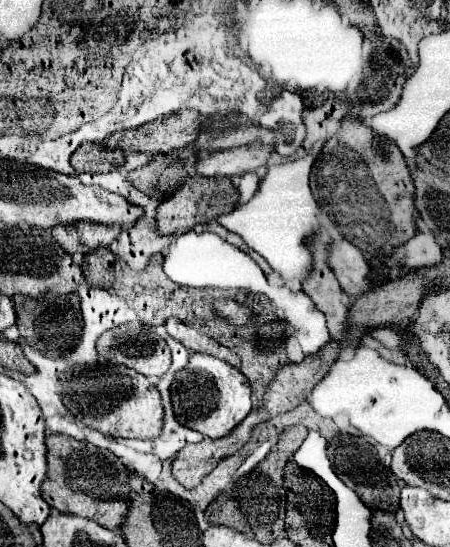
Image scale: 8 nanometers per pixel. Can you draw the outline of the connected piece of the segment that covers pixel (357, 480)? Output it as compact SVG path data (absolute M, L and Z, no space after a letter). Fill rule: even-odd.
M338 439L328 443L328 457L332 461L332 467L336 475L358 493L358 497L372 509L384 509L396 513L398 499L400 499L400 487L396 483L396 477L384 469L382 461L376 455L376 449L366 443L364 439Z

